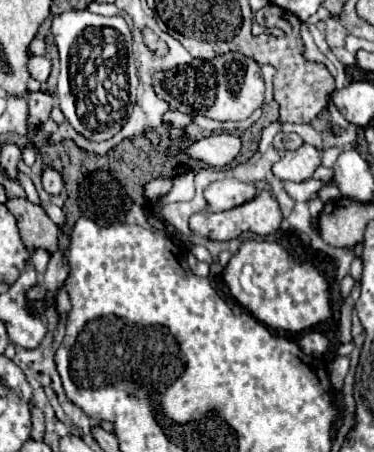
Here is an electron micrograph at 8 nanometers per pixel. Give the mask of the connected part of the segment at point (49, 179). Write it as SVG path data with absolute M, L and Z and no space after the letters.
M45 168L43 170L43 188L49 196L59 196L63 192L63 178L57 170Z

